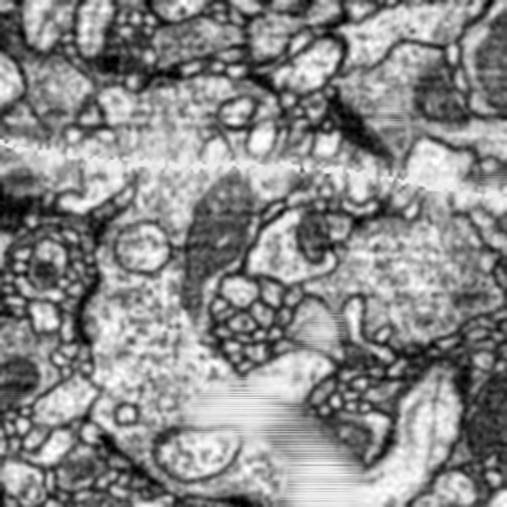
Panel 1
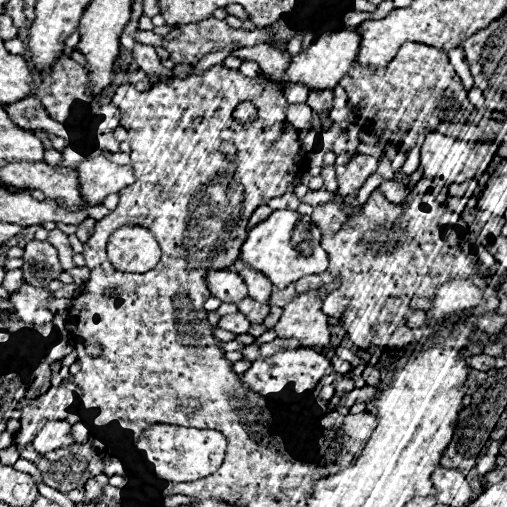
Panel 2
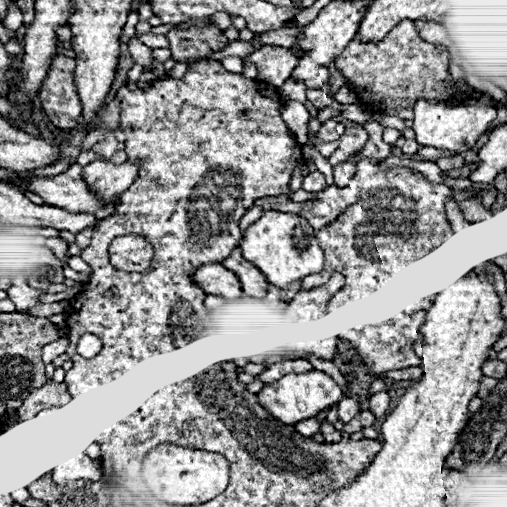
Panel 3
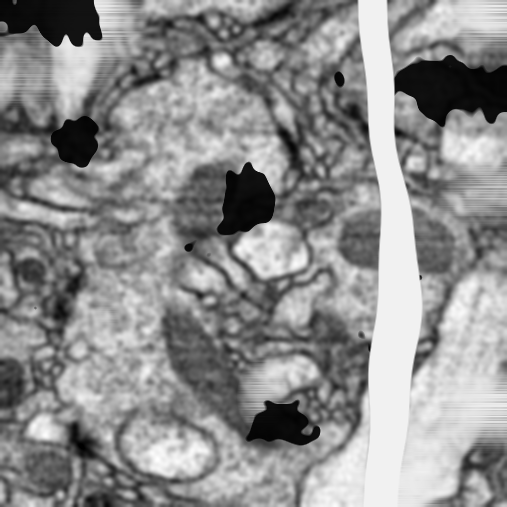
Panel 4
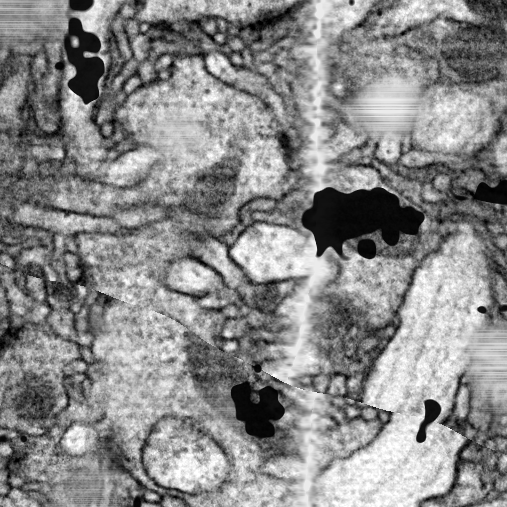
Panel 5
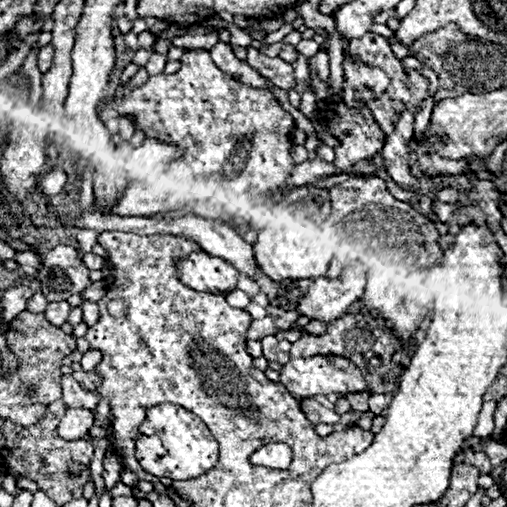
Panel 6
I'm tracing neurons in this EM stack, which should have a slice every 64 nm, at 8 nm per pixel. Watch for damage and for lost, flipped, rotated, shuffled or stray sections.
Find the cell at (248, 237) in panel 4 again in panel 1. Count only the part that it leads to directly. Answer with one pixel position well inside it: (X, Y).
(295, 248)

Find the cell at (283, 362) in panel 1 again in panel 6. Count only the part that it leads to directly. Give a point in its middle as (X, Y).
(303, 378)

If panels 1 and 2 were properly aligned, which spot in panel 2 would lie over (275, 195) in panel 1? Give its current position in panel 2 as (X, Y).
(265, 195)

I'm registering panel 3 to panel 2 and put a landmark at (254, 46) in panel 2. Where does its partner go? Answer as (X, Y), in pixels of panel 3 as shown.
(253, 51)

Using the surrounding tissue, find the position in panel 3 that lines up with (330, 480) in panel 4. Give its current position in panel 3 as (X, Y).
(347, 502)

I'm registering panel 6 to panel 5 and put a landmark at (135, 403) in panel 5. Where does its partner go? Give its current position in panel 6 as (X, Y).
(128, 392)

